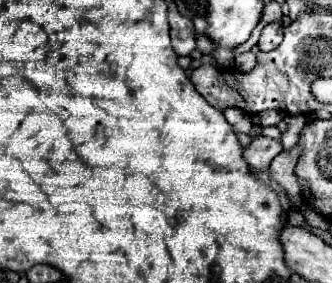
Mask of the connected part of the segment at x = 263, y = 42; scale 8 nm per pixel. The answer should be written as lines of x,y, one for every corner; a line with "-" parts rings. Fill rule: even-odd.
272,22
272,24
266,24
262,34
260,34
260,40
258,40
258,48
262,52
270,52
274,48
278,48
282,42
282,22

